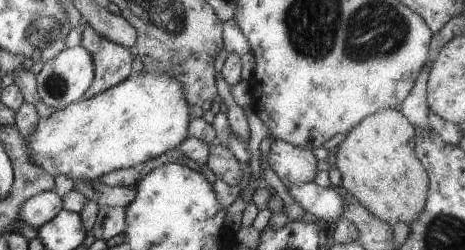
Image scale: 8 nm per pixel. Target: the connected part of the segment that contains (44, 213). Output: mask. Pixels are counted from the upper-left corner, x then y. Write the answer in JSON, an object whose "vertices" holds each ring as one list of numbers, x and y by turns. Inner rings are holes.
{"vertices":[[46,190,27,199,22,205,19,218,26,224,38,229,47,224,63,210,63,201,55,190]]}

